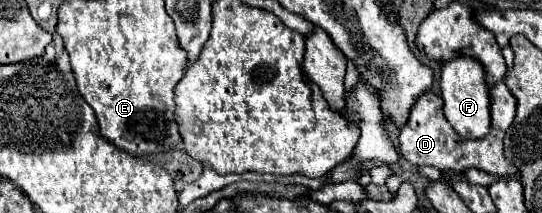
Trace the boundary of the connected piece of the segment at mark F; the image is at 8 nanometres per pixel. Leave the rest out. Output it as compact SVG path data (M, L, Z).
M456 57L446 61L440 75L440 97L444 101L444 115L460 139L480 139L490 131L490 97L484 81L484 67L470 57Z

